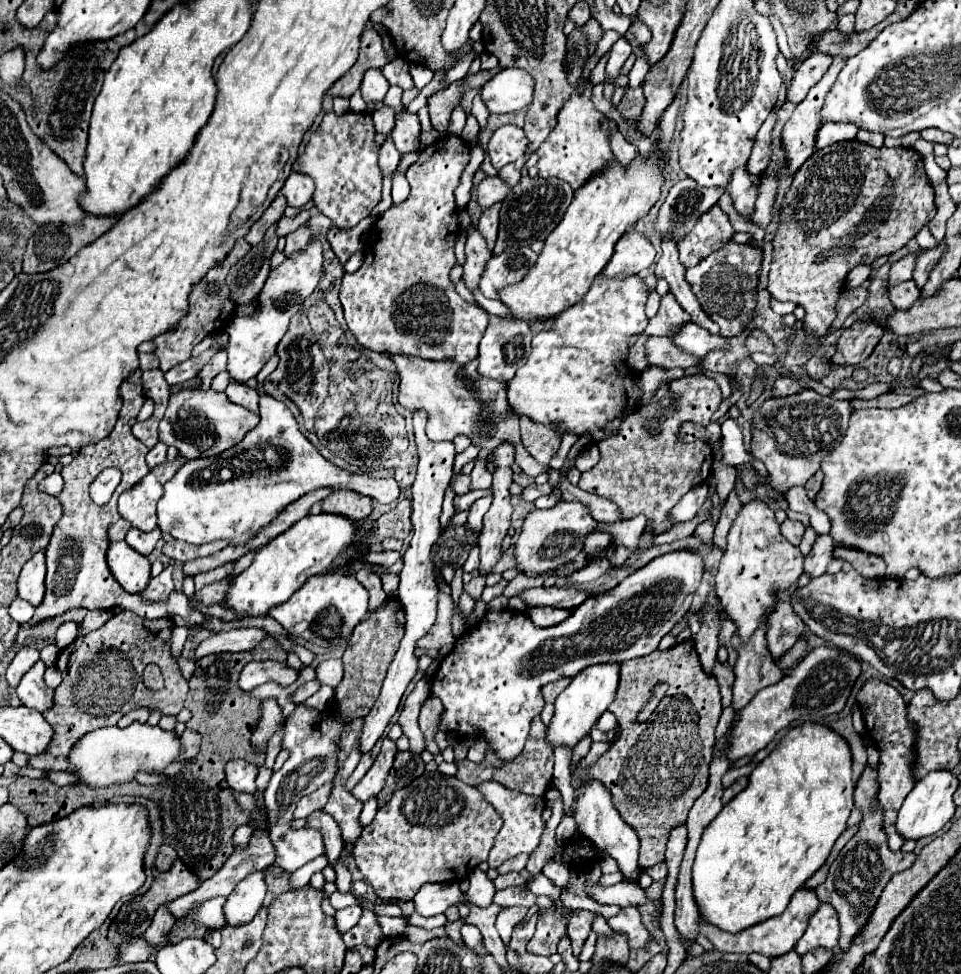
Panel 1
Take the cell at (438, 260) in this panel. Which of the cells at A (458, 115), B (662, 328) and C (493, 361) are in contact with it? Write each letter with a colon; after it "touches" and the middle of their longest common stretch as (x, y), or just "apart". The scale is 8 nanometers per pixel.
A: touches (453, 134)
B: apart
C: touches (482, 335)

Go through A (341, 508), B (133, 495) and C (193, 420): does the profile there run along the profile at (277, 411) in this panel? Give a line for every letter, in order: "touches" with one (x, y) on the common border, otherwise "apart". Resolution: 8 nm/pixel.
A: touches (355, 492)
B: touches (163, 492)
C: touches (228, 448)

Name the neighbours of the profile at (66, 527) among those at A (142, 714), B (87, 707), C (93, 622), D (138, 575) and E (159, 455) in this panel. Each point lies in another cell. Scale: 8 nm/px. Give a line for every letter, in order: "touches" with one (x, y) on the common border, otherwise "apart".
A: apart
B: touches (150, 619)
C: touches (100, 608)
D: touches (113, 575)
E: touches (145, 460)

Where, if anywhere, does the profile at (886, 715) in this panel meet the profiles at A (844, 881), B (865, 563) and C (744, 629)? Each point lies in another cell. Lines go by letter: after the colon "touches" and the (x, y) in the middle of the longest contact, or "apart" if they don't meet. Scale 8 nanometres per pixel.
A: touches (884, 830)
B: apart
C: apart

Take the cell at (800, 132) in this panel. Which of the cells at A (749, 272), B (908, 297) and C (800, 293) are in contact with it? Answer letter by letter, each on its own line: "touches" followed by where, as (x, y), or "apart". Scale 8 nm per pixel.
A: apart
B: apart
C: touches (805, 160)

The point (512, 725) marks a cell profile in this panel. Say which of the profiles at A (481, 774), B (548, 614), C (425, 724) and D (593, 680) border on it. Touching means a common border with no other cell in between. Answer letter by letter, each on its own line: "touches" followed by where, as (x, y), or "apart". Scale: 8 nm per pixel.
A: touches (523, 745)
B: touches (548, 626)
C: touches (441, 711)
D: touches (596, 664)

